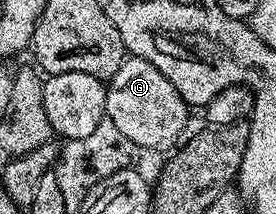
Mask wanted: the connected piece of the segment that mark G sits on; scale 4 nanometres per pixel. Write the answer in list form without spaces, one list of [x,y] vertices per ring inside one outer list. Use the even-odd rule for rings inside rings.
[[[134,54],[126,57],[121,68],[108,79],[106,87],[107,117],[113,120],[126,137],[147,152],[170,151],[178,145],[191,113],[189,105],[150,59]]]

